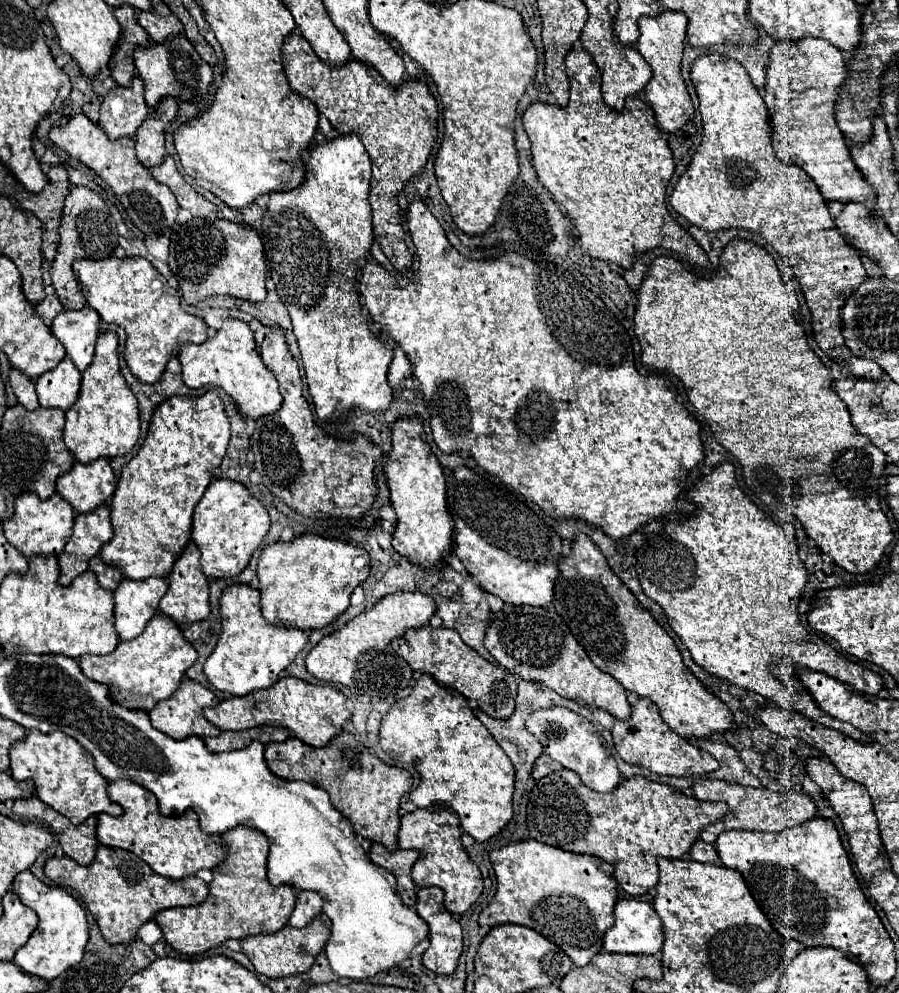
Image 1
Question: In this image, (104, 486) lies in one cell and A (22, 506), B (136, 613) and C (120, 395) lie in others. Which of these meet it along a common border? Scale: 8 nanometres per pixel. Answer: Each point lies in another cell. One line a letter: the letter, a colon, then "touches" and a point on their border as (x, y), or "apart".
A: touches (66, 501)
B: apart
C: touches (92, 460)

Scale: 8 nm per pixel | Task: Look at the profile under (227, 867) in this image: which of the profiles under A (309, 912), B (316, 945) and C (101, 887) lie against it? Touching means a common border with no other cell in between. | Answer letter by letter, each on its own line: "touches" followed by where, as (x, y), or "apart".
A: touches (293, 907)
B: touches (264, 933)
C: touches (184, 906)

